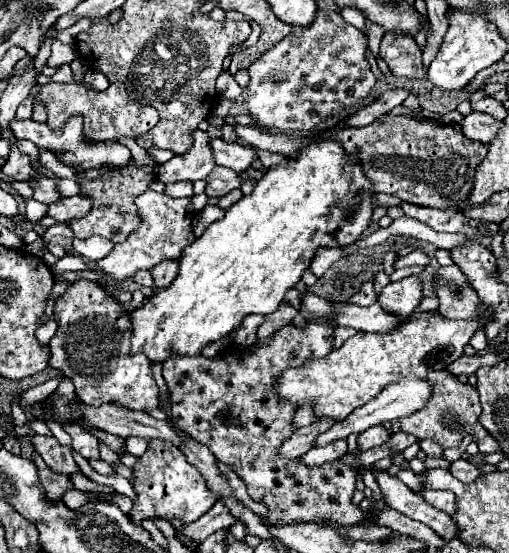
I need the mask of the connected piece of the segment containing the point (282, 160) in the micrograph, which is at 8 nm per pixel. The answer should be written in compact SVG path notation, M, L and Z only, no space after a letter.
M238 139L237 142L243 146L254 148L264 168L270 168L273 165L283 165L287 162L287 158L283 155L276 154L267 150L261 150L240 139Z

